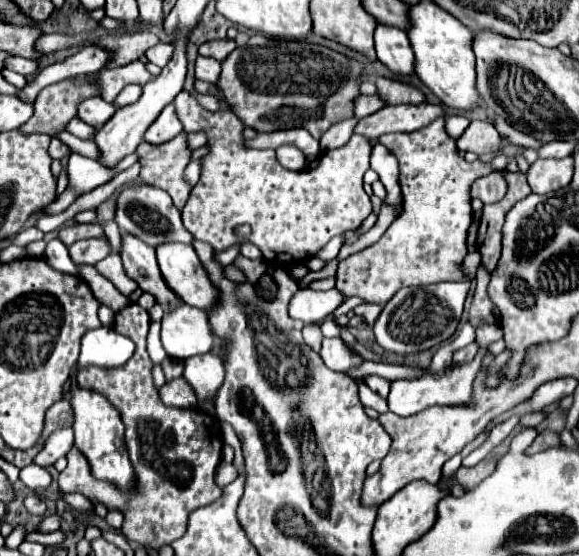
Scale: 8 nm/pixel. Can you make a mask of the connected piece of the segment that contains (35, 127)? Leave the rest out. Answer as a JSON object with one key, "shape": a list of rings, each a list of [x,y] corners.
{"shape":[[[91,73],[87,77],[77,77],[73,81],[45,87],[35,101],[33,117],[21,127],[21,131],[45,133],[51,137],[65,131],[65,125],[77,115],[77,101],[101,95],[95,79],[97,73]]]}

